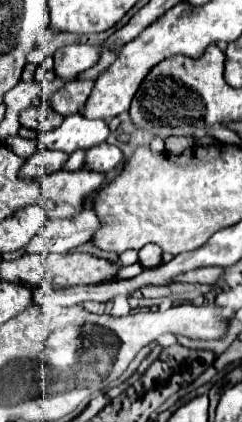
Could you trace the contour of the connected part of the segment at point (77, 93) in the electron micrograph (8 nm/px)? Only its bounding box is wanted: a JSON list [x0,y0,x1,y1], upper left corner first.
[47,81,93,117]

